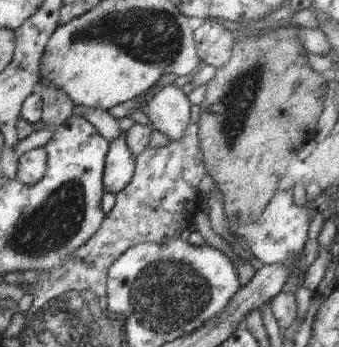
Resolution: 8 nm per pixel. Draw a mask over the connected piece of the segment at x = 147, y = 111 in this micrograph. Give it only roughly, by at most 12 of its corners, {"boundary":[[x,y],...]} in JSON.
{"boundary":[[170,84],[147,89],[108,109],[121,117],[141,111],[170,141],[181,141],[191,121],[192,104]]}

